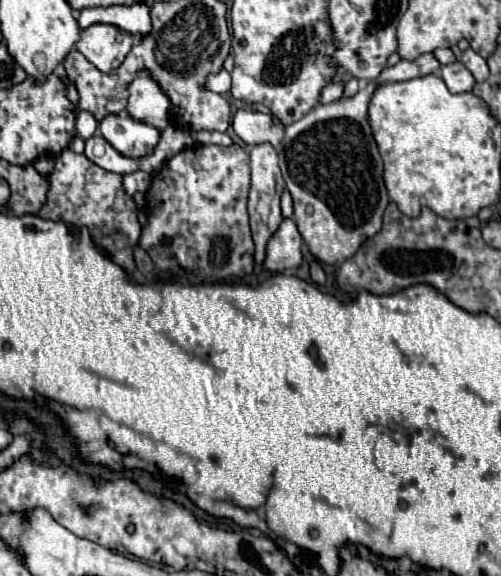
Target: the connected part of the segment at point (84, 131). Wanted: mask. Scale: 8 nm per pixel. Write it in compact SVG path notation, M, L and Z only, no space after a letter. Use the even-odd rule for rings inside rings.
M89 111L77 113L77 137L91 137L97 129L97 119Z

